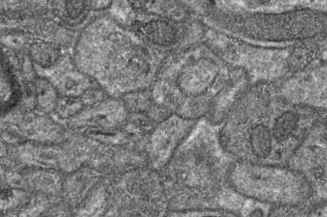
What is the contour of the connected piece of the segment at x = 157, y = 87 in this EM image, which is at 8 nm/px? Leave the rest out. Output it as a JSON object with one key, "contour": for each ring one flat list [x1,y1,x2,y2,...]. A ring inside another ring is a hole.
{"contour":[[200,43,195,47,188,49,183,52,171,52,165,55,161,60,161,65,158,70,155,81,150,87,151,99,152,102,156,105,165,107,171,113,177,114,178,116,185,119,197,120,202,116,209,114,211,109,211,103,215,96,224,89,228,84,230,77,230,68,228,65,217,55,215,54,205,43],[200,59,211,60,218,68,217,75,210,85,210,87,200,95,189,96,184,94,178,86,178,77,180,72,188,66]]}

